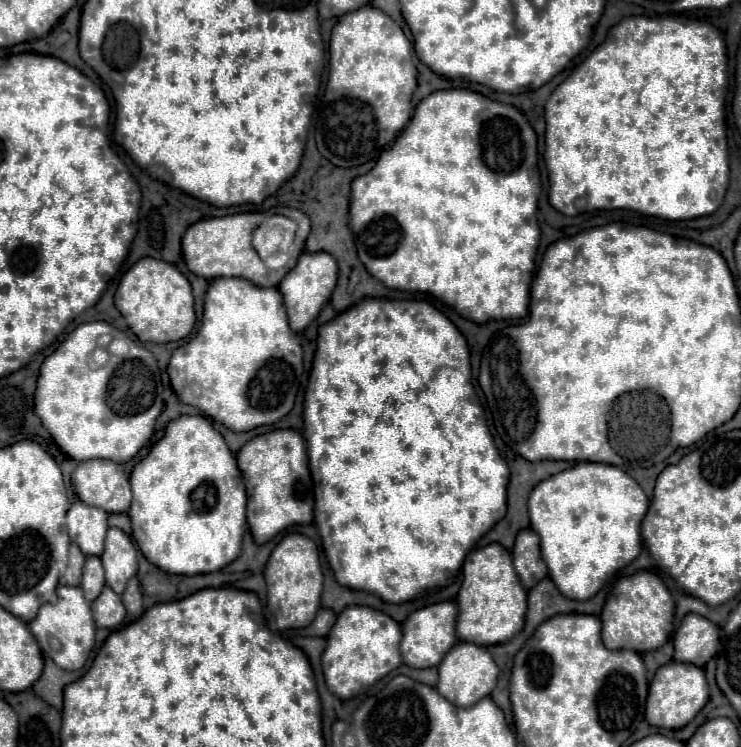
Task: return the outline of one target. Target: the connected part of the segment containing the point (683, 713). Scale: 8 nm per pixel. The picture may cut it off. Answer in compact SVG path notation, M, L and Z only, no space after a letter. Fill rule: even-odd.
M669 662L657 670L657 674L649 686L645 718L651 726L679 730L697 716L697 712L707 704L707 700L709 700L709 686L707 686L703 670L693 664Z

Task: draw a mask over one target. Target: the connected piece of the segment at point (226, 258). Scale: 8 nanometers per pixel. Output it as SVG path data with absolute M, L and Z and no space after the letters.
M279 206L273 212L295 220L299 226L297 234L295 234L293 256L283 270L267 270L263 266L259 254L253 250L251 238L253 238L253 230L261 224L261 218L263 218L261 214L235 214L235 216L225 216L225 218L201 220L201 222L195 222L193 226L189 226L185 236L183 236L183 256L185 256L187 268L191 272L195 272L197 276L203 276L205 280L215 280L221 276L237 276L237 278L245 278L245 280L249 280L261 288L263 286L279 286L281 278L295 266L299 254L303 252L305 240L307 240L309 230L311 230L311 220L307 214L303 214L301 210L295 210L295 208Z

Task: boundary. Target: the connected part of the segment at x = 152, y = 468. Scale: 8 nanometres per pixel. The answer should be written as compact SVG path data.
M179 416L177 420L171 420L165 428L165 436L149 450L147 458L143 458L131 472L131 490L133 490L133 502L131 502L131 510L129 510L129 518L131 518L131 526L133 526L133 540L137 542L139 550L145 554L145 558L155 564L157 568L161 568L167 574L179 574L179 576L195 576L195 574L209 574L209 572L217 572L223 566L231 564L239 552L241 552L241 542L243 535L247 530L246 522L246 505L247 495L243 480L241 480L241 472L237 468L235 456L229 450L229 446L225 444L223 436L213 428L213 424L203 418L203 416Z

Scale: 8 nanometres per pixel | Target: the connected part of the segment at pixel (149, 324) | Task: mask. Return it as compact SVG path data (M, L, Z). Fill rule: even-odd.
M141 258L121 278L115 292L115 306L141 342L175 342L191 334L195 326L193 294L189 280L169 262Z

